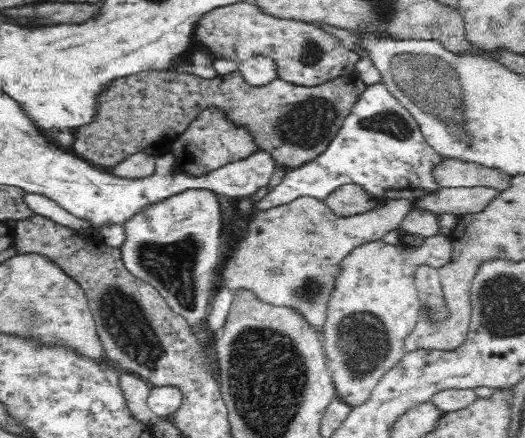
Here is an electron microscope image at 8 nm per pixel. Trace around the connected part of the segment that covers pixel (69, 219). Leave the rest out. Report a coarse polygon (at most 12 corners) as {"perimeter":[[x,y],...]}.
{"perimeter":[[26,192],[34,215],[65,225],[70,233],[89,227],[87,221],[62,209],[48,197]]}

